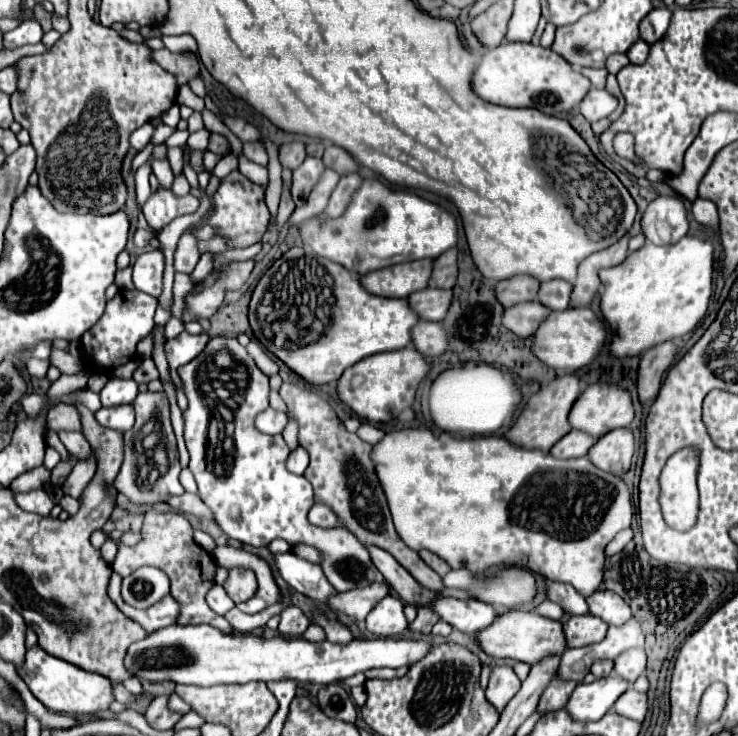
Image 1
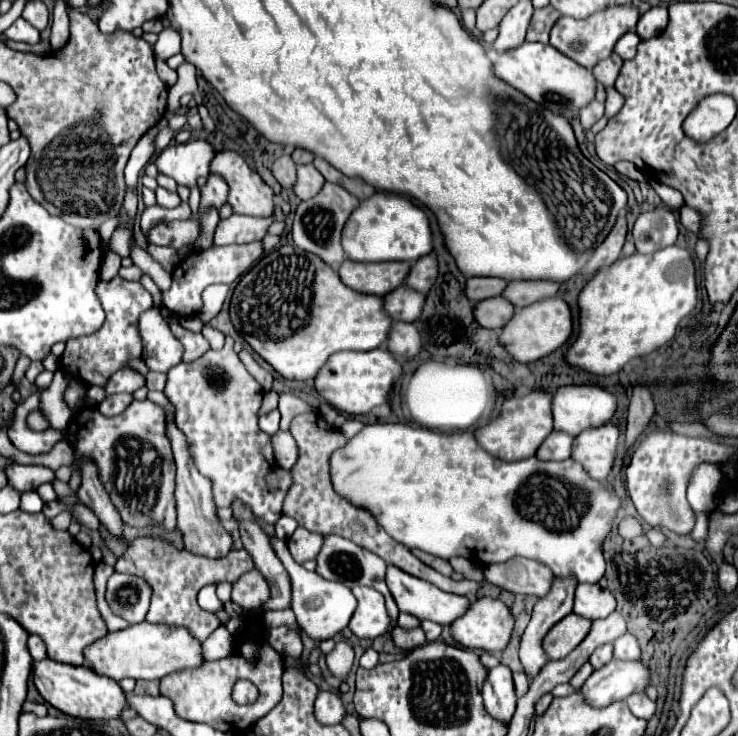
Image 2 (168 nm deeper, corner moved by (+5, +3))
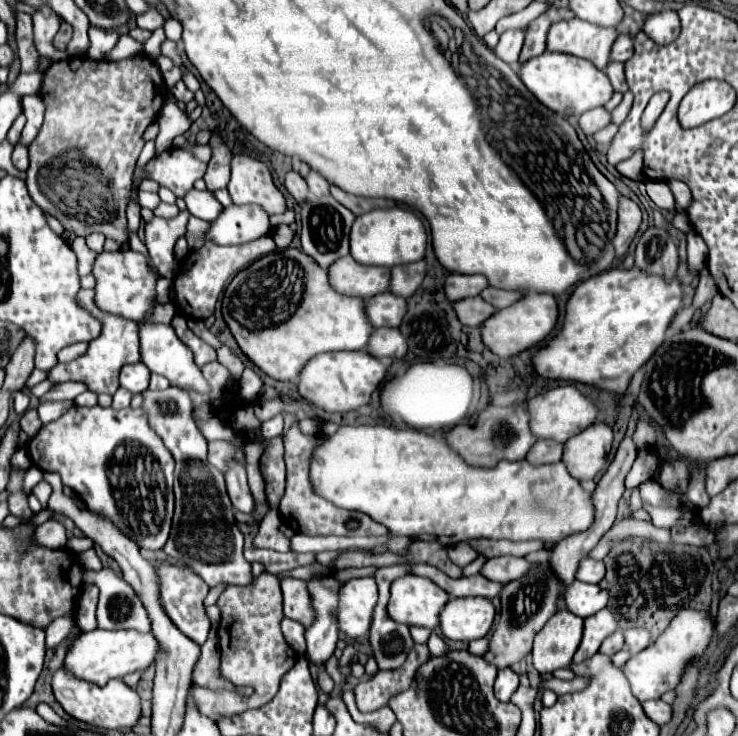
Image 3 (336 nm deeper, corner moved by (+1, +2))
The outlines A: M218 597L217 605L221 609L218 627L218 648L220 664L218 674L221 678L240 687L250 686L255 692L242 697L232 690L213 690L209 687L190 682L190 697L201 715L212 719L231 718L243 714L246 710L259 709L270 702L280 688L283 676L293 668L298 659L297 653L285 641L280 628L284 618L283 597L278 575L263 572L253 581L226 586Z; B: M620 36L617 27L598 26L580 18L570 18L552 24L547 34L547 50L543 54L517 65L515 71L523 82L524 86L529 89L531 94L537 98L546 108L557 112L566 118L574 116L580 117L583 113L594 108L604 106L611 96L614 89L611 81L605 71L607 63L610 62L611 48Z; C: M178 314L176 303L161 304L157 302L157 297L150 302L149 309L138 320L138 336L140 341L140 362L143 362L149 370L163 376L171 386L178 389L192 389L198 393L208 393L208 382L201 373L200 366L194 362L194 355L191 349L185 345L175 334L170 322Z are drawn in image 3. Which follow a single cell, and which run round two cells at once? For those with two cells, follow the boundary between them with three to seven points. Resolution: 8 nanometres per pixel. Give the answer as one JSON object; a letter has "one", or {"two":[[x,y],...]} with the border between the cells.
{"A":"one","B":{"two":[[547,50],[561,51],[588,59],[596,67],[604,70]]},"C":{"two":[[158,304],[152,312],[151,318],[154,321],[169,324]]}}

